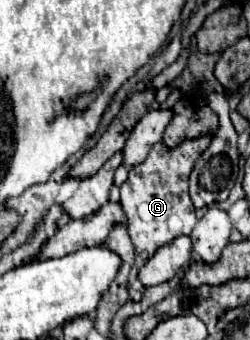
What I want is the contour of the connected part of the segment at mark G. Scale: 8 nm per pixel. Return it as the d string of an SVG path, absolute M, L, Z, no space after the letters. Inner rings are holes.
M208 132L200 138L184 140L174 148L158 142L156 146L152 146L148 158L136 164L128 174L128 180L120 186L120 204L126 210L128 232L136 248L136 262L130 270L130 280L138 280L140 266L144 266L144 262L148 262L148 258L152 258L152 254L156 254L160 246L172 242L176 236L190 234L194 230L198 220L192 198L188 194L188 178L200 154L210 146L212 136L214 134Z

